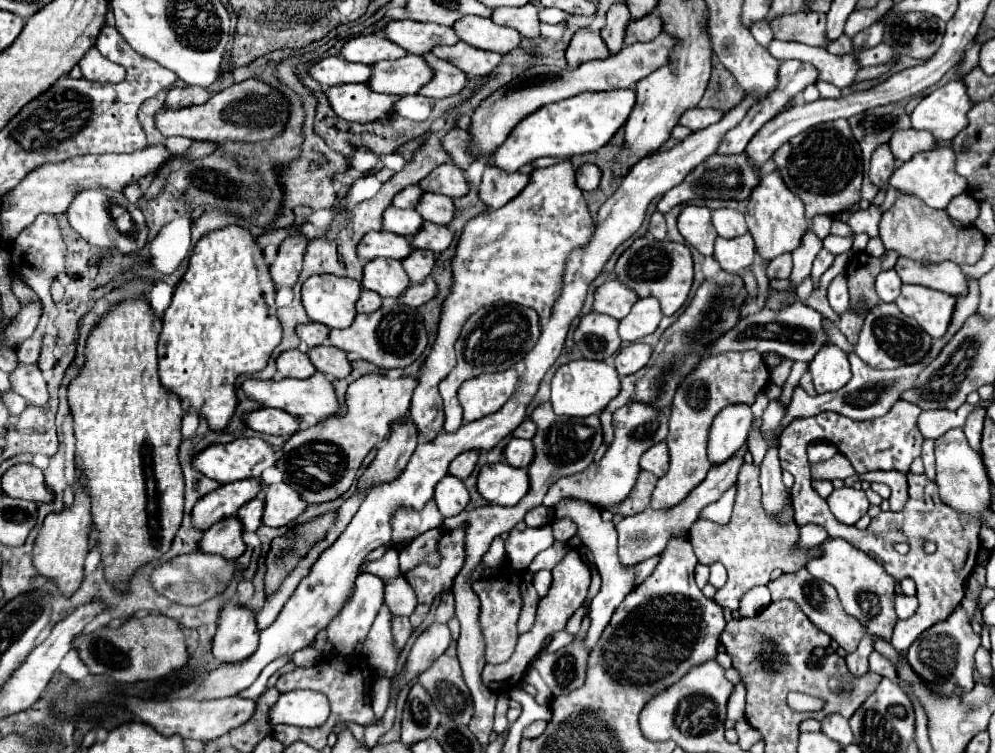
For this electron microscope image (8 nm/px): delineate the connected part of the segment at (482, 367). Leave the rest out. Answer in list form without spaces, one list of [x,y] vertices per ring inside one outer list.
[[[497,301],[489,307],[479,309],[465,321],[465,327],[455,343],[457,365],[449,373],[449,377],[441,381],[439,385],[439,393],[445,405],[445,431],[447,433],[453,433],[455,429],[459,429],[463,421],[463,411],[457,399],[457,389],[461,387],[461,383],[483,373],[497,373],[497,371],[511,369],[515,363],[519,363],[525,357],[527,351],[531,351],[531,345],[535,345],[537,339],[539,339],[539,317],[533,309],[523,307],[523,305]]]

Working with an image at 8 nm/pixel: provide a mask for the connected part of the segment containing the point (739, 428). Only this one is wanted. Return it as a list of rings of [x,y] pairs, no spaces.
[[[731,405],[725,407],[711,425],[707,457],[711,465],[725,463],[747,439],[751,429],[751,407],[749,405]]]

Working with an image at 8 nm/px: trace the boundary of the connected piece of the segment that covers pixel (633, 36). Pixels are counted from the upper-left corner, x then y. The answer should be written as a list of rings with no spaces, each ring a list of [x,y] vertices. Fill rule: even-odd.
[[[649,13],[647,17],[643,17],[639,21],[629,21],[625,45],[653,41],[659,33],[661,33],[661,19],[657,13]]]

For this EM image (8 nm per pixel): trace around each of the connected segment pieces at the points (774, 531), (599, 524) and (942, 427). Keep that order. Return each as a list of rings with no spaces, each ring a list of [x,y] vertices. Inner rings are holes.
[[[747,463],[741,467],[737,477],[737,499],[735,499],[731,521],[727,525],[717,525],[699,519],[689,529],[689,541],[695,549],[699,563],[721,561],[725,565],[729,579],[725,587],[717,591],[715,603],[731,611],[739,609],[739,601],[749,589],[757,585],[767,585],[773,569],[779,567],[785,573],[799,571],[801,567],[807,565],[807,561],[823,555],[823,549],[819,545],[815,547],[799,545],[799,527],[795,525],[793,509],[787,509],[787,513],[779,513],[779,517],[767,517],[761,505],[759,467]]]
[[[563,499],[553,507],[553,517],[571,517],[577,523],[577,537],[593,553],[594,564],[597,565],[597,569],[601,573],[601,579],[603,579],[599,595],[591,601],[591,613],[589,613],[591,627],[589,627],[587,637],[585,637],[585,647],[591,653],[591,649],[597,645],[603,629],[609,625],[609,619],[611,619],[613,611],[621,605],[625,595],[631,593],[631,589],[633,589],[633,577],[635,577],[633,567],[623,567],[619,563],[618,534],[615,525],[613,521],[603,521],[597,507],[593,507],[593,505],[585,503],[585,501]]]
[[[965,403],[957,411],[947,411],[947,409],[935,409],[935,411],[923,411],[919,415],[919,431],[923,433],[925,439],[939,439],[945,435],[949,429],[963,427],[969,411],[975,407]]]

